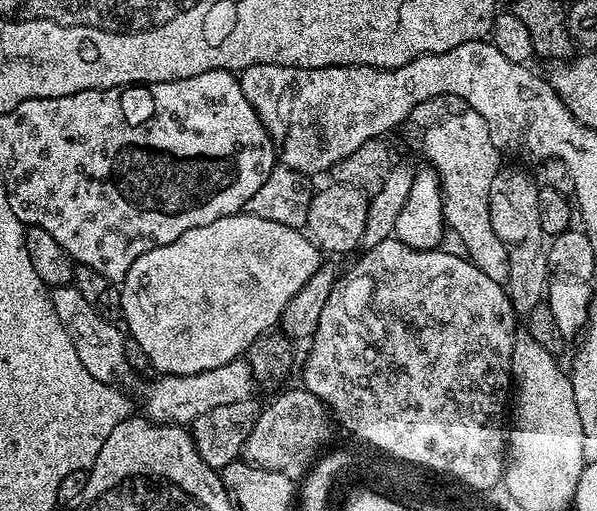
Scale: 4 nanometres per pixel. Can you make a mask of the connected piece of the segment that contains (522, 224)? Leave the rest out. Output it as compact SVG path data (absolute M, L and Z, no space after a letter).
M505 165L499 167L489 190L489 221L496 236L510 248L507 251L509 278L506 289L515 313L520 316L527 316L545 299L550 280L549 251L537 209L539 187L531 173Z

